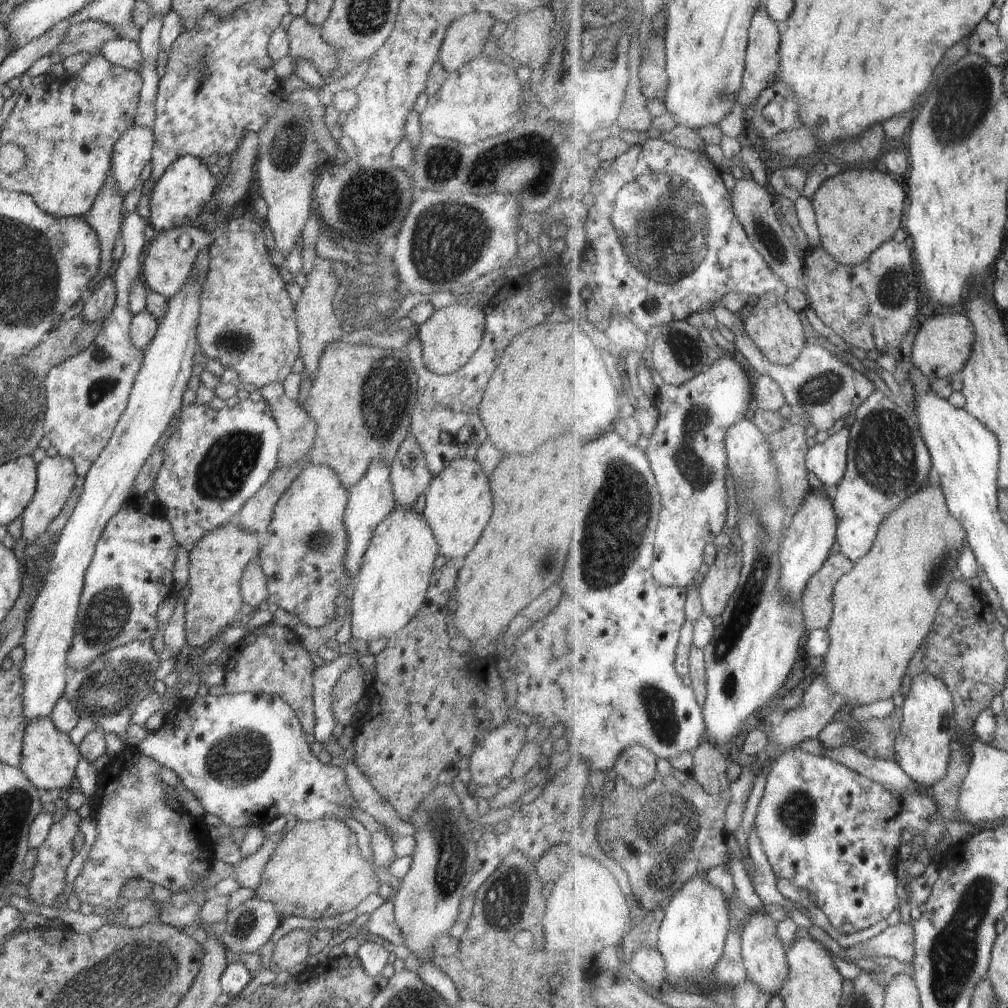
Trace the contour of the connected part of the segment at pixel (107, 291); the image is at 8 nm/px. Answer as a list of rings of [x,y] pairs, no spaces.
[[[111,273],[107,274],[98,288],[85,302],[82,318],[87,323],[97,323],[109,315],[115,307],[116,289]]]

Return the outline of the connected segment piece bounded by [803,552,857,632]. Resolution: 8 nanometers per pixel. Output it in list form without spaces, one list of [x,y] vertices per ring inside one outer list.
[[[843,552],[831,554],[827,563],[807,584],[803,605],[810,632],[829,629],[835,615],[835,588],[839,580],[851,573],[857,565]]]

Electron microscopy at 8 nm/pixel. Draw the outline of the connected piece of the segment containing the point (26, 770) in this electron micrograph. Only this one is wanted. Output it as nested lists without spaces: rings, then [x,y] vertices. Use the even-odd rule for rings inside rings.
[[[49,716],[32,719],[31,723],[25,725],[19,768],[38,790],[54,790],[54,788],[67,790],[75,777],[80,758],[79,748],[72,743],[68,733],[59,731]]]

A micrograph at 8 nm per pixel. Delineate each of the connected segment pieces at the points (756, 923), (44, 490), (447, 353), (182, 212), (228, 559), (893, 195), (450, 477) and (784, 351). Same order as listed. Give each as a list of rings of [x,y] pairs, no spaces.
[[[766,911],[751,912],[742,933],[743,957],[749,970],[749,977],[760,983],[763,989],[778,994],[791,976],[791,961],[788,945],[779,935],[779,922]]]
[[[48,455],[37,464],[37,485],[30,504],[24,509],[22,516],[22,536],[28,543],[37,541],[37,538],[48,528],[60,514],[62,508],[67,503],[68,497],[74,492],[76,487],[74,481],[78,477],[75,471],[75,464],[62,455],[49,457]]]
[[[457,302],[435,310],[434,314],[420,325],[416,336],[423,348],[423,362],[426,368],[437,375],[449,375],[460,370],[474,356],[484,333],[483,309]]]
[[[184,155],[172,161],[162,176],[154,181],[150,193],[150,220],[151,225],[157,231],[167,231],[169,228],[181,227],[184,225],[197,224],[196,218],[202,214],[204,206],[210,202],[218,186],[218,178],[210,173],[205,162],[192,155]]]
[[[238,522],[216,527],[192,547],[189,552],[190,596],[185,612],[185,635],[191,647],[206,646],[224,629],[236,624],[234,616],[243,603],[240,581],[247,564],[259,556],[260,549],[259,534],[243,529]]]
[[[848,167],[826,180],[814,196],[823,245],[845,265],[866,262],[874,252],[896,236],[904,222],[908,194],[889,171]]]
[[[468,457],[455,458],[442,472],[433,475],[425,496],[423,517],[438,541],[439,554],[450,561],[464,558],[474,548],[492,516],[490,486],[480,463]]]
[[[774,293],[758,299],[752,314],[744,320],[749,335],[772,362],[786,366],[794,364],[808,344],[806,328],[799,312],[790,306],[788,300],[778,298]]]

